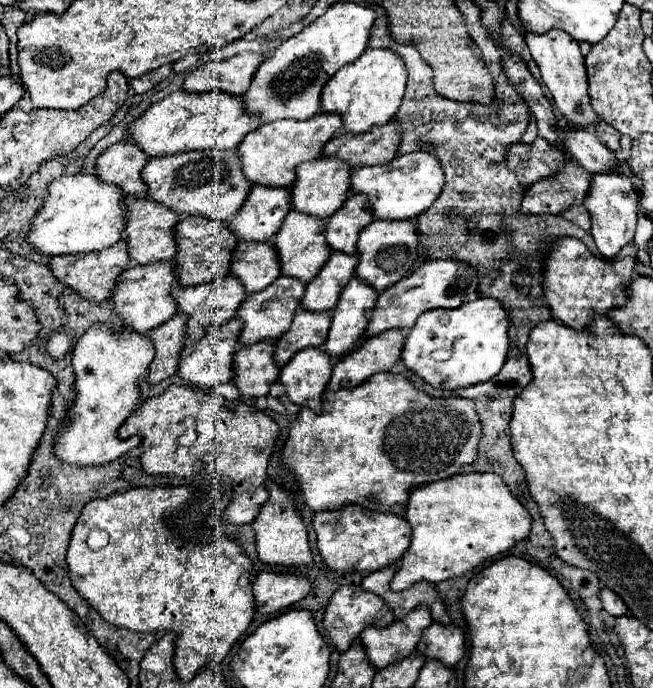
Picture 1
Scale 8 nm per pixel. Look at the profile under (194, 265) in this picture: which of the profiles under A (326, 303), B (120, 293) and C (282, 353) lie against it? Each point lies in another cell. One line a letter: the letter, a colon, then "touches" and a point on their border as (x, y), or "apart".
A: apart
B: touches (174, 273)
C: apart

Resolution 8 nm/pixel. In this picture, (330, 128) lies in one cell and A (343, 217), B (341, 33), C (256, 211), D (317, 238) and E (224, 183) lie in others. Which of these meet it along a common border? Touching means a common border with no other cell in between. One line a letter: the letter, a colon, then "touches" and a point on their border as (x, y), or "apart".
A: apart
B: touches (290, 119)
C: touches (270, 187)
D: apart
E: touches (240, 169)

